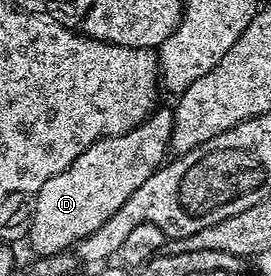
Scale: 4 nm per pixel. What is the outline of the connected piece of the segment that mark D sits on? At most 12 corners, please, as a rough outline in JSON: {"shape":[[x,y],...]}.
{"shape":[[174,112],[96,139],[35,192],[38,256],[95,233],[166,162]]}

